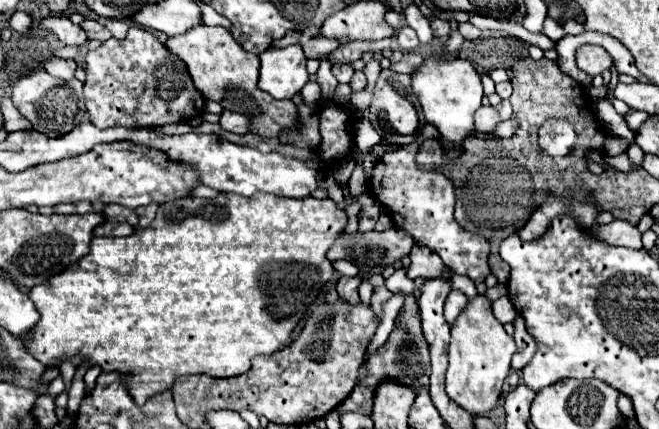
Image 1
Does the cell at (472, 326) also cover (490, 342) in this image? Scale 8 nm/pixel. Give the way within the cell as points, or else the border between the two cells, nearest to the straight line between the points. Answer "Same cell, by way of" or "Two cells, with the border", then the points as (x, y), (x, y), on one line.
Same cell, by way of (480, 332)

